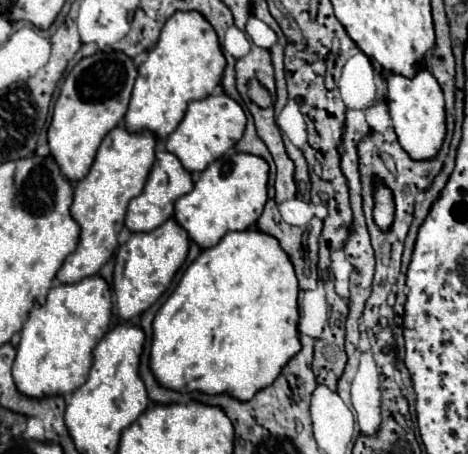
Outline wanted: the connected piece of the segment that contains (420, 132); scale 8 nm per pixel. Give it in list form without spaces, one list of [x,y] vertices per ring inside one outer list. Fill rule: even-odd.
[[[420,69],[412,79],[402,75],[388,75],[386,83],[388,83],[388,109],[400,145],[416,161],[434,159],[440,153],[446,137],[444,95],[438,81],[432,77],[428,69]]]

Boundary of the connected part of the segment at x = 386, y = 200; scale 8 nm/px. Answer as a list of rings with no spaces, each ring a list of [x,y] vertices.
[[[378,183],[378,185],[376,185],[374,199],[376,199],[374,221],[376,221],[376,225],[378,225],[380,229],[388,229],[388,227],[390,227],[390,223],[392,223],[392,215],[394,215],[392,193],[390,193],[382,183]]]

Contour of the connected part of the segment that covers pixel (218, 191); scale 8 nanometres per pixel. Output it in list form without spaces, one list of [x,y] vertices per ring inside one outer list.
[[[230,149],[200,173],[188,195],[176,201],[174,219],[202,249],[212,247],[228,231],[244,231],[256,223],[268,199],[268,175],[270,165],[262,157]]]

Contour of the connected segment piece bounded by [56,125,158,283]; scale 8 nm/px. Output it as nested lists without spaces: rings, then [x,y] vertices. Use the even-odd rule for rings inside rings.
[[[114,127],[98,147],[90,173],[76,183],[72,217],[78,221],[82,233],[74,253],[70,253],[58,271],[60,283],[76,283],[84,277],[96,275],[100,267],[112,257],[118,247],[118,233],[124,227],[128,203],[140,195],[148,179],[148,171],[156,159],[156,137],[152,131],[130,133],[126,127]]]

